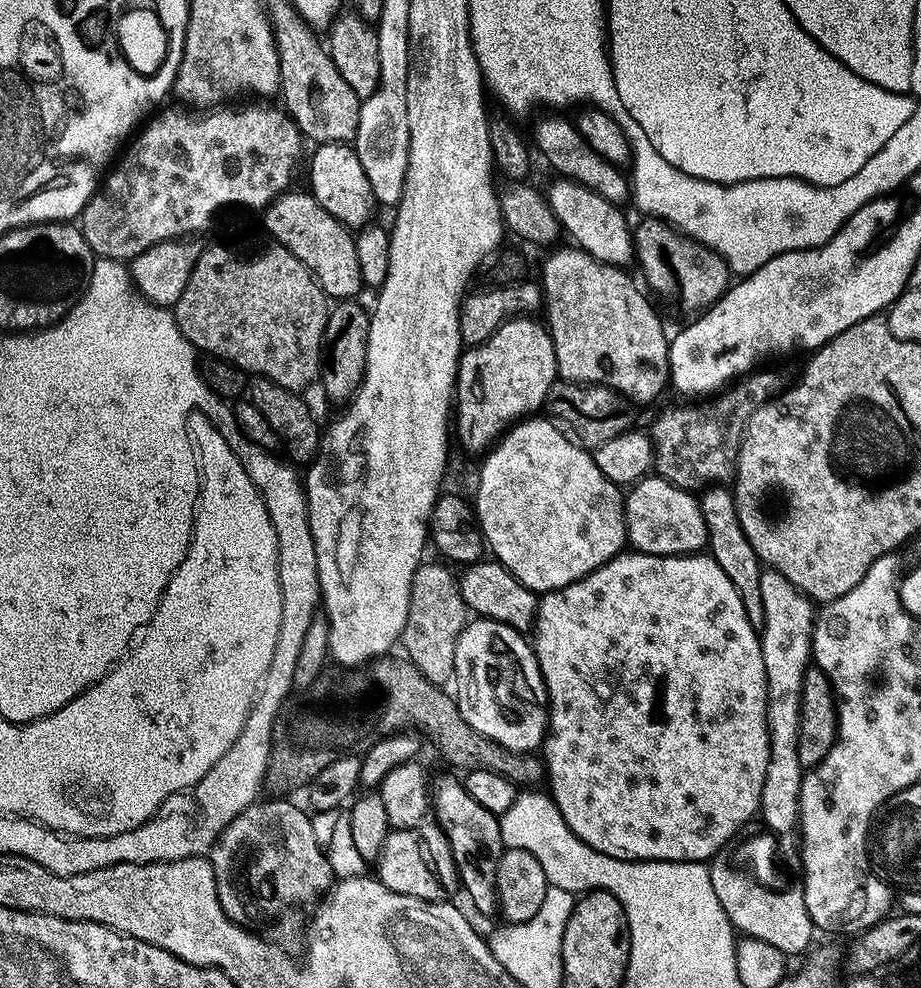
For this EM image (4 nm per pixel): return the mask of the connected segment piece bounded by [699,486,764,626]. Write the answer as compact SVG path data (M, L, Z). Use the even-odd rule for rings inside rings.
M716 486L709 487L703 493L699 501L700 510L704 514L705 521L710 533L710 555L713 560L726 570L730 582L740 591L740 597L744 603L744 609L748 615L748 621L754 626L760 626L764 623L764 607L762 606L762 594L760 593L760 574L762 565L756 559L756 552L750 546L750 542L745 538L740 525L734 519L734 500L731 495L723 496L721 489Z

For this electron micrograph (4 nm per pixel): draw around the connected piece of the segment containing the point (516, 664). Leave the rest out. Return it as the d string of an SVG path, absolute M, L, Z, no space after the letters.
M472 618L465 624L454 650L454 699L460 707L462 718L478 734L517 754L528 754L539 749L550 728L548 687L544 684L544 675L540 673L540 663L536 661L533 645L529 641L527 644L524 639L521 633L508 624Z

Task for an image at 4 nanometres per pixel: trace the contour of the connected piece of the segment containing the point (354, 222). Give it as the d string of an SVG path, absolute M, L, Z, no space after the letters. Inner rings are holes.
M337 142L319 145L315 150L317 152L312 156L312 165L308 168L312 196L322 206L322 210L338 218L338 222L349 230L365 227L378 205L370 188L370 178L366 178L366 170L362 170L362 162L358 162L355 147L348 142Z

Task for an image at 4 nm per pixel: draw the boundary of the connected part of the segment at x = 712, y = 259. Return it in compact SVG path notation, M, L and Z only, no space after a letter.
M651 219L634 228L634 260L637 265L640 263L645 282L684 312L695 313L715 304L733 283L732 269L713 248L685 236L666 220Z

